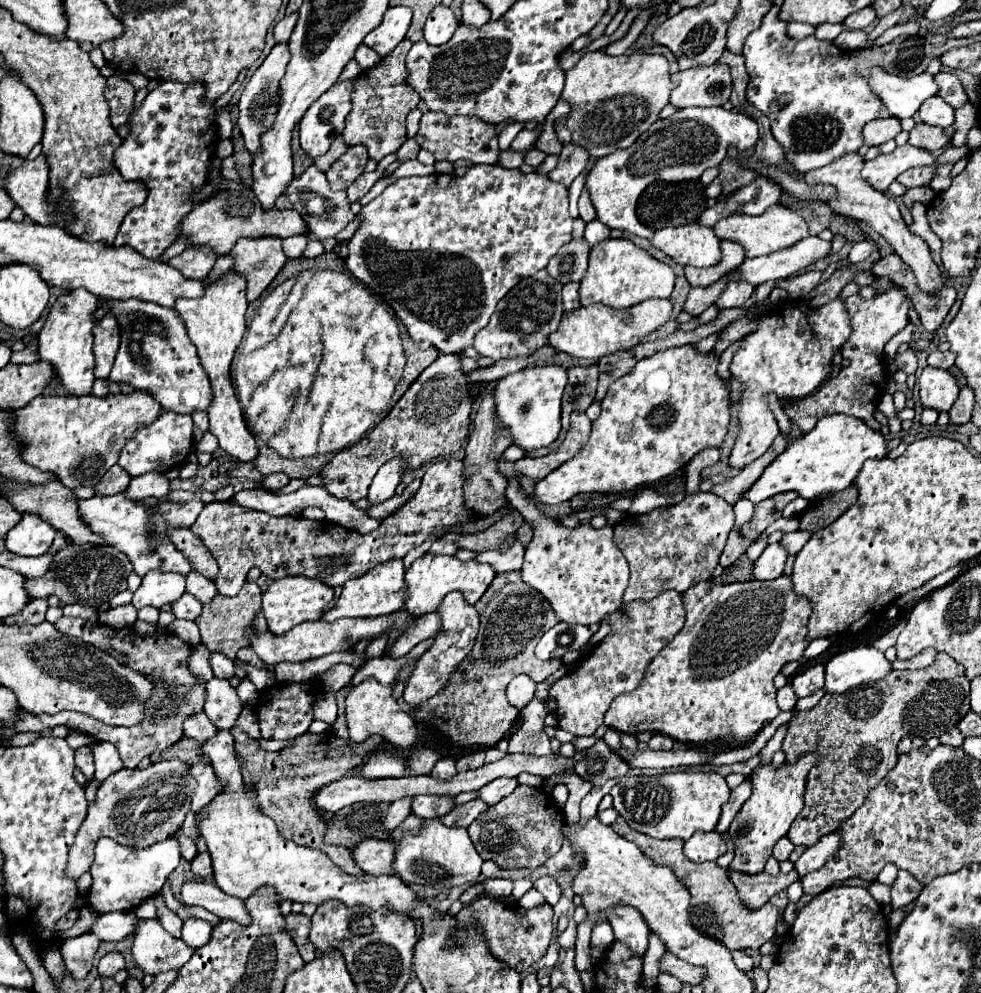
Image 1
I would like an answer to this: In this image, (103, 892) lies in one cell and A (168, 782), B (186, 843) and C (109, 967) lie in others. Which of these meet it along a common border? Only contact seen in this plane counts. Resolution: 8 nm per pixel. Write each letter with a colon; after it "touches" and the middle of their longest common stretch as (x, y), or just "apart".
A: touches (123, 844)
B: touches (179, 846)
C: apart

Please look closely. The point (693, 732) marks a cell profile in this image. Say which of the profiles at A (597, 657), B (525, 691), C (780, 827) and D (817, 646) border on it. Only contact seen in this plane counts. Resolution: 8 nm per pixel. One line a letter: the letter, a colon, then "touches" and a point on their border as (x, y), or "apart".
A: touches (651, 661)
B: apart
C: apart
D: touches (804, 648)

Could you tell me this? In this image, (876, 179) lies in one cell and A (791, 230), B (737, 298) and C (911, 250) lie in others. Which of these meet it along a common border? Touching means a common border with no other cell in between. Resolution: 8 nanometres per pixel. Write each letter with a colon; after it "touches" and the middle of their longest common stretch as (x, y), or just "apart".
A: apart
B: apart
C: touches (868, 182)

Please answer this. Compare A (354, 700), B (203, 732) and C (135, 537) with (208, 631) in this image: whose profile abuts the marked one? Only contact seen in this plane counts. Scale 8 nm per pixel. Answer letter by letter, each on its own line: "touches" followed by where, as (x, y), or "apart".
A: apart
B: apart
C: apart

